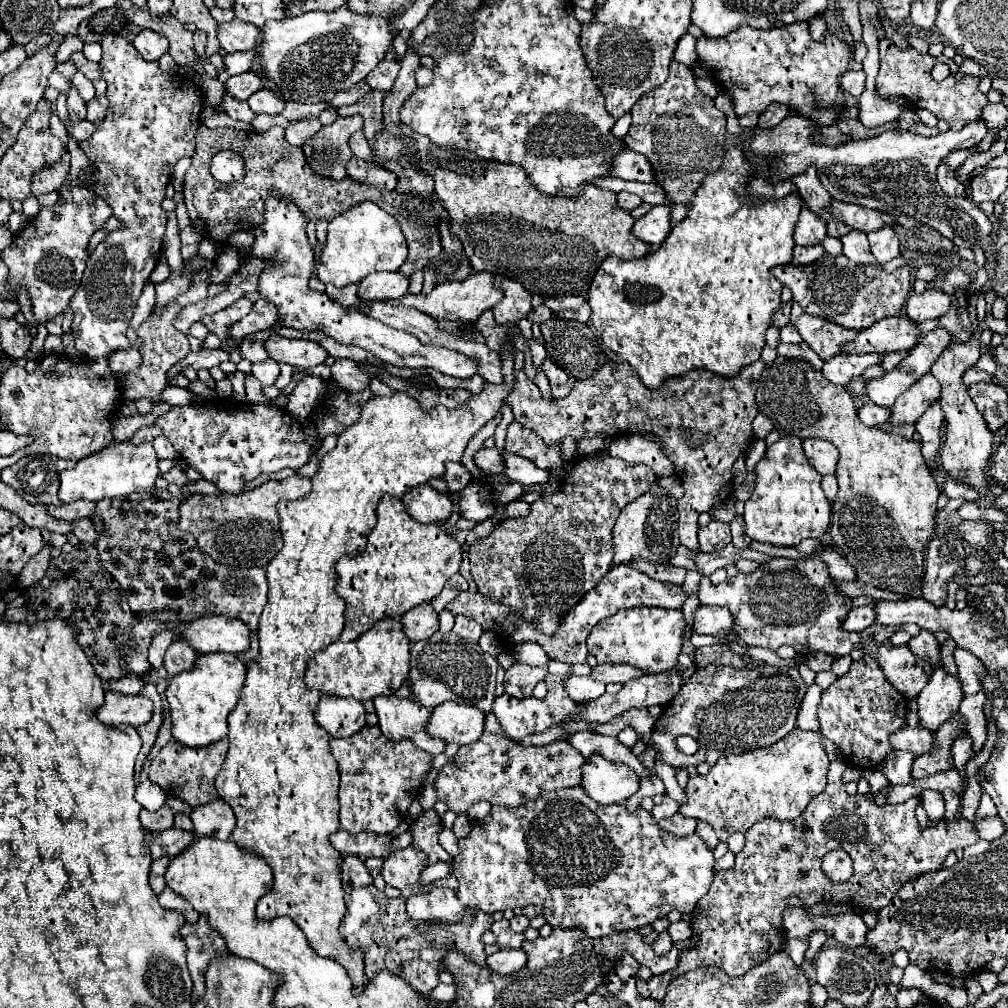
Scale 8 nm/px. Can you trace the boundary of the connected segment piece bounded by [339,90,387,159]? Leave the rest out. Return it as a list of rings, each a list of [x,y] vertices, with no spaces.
[[[373,90],[371,94],[363,96],[357,104],[351,104],[351,106],[343,106],[339,108],[339,116],[355,116],[359,114],[365,122],[363,126],[363,134],[369,141],[372,148],[373,159],[375,158],[374,142],[377,132],[381,129],[382,124],[382,105],[383,98],[385,98],[387,92],[381,92],[381,90]]]

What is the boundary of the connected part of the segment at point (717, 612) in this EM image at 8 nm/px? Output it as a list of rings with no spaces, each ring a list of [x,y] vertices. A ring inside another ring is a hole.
[[[699,606],[693,618],[693,630],[725,640],[729,634],[733,634],[733,622],[735,620],[731,618],[731,612],[727,612],[727,608]]]

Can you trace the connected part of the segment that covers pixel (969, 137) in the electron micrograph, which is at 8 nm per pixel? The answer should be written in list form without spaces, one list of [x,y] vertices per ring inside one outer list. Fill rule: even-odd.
[[[787,116],[777,128],[773,128],[771,132],[763,132],[763,130],[755,130],[753,142],[751,142],[751,150],[757,154],[765,154],[773,158],[773,176],[775,178],[791,178],[795,174],[805,172],[809,166],[817,166],[819,172],[819,180],[825,184],[827,192],[841,202],[853,202],[871,210],[879,210],[879,212],[887,212],[893,216],[911,216],[919,222],[925,222],[927,226],[933,226],[935,230],[939,230],[945,238],[953,240],[955,246],[963,248],[963,238],[967,240],[967,244],[973,246],[991,246],[993,244],[993,222],[967,198],[949,198],[947,194],[943,194],[943,190],[939,188],[937,182],[937,166],[941,164],[941,160],[951,152],[951,150],[959,150],[959,148],[971,148],[975,146],[979,140],[985,138],[987,128],[985,122],[979,120],[975,124],[967,124],[961,132],[945,132],[945,134],[937,134],[931,138],[919,136],[915,132],[899,132],[897,128],[887,130],[875,138],[869,140],[847,140],[839,146],[827,146],[821,142],[813,140],[813,132],[817,130],[817,122],[815,120],[807,120],[805,116]]]

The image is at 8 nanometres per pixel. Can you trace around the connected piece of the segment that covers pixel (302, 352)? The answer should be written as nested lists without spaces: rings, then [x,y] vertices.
[[[271,334],[265,342],[267,354],[277,364],[291,364],[301,368],[315,368],[329,356],[325,348],[311,340],[291,340],[279,334]]]

